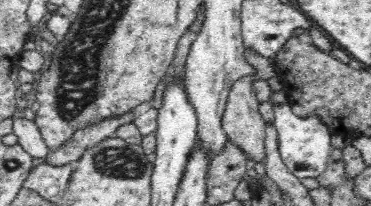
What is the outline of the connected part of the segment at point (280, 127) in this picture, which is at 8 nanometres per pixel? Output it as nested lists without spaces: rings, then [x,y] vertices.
[[[291,104],[276,107],[276,118],[273,122],[277,130],[279,153],[290,174],[296,178],[308,178],[308,176],[316,178],[326,170],[330,159],[333,150],[330,141],[332,133],[320,116],[310,114],[306,118],[301,118],[299,115],[294,115],[294,109]]]

